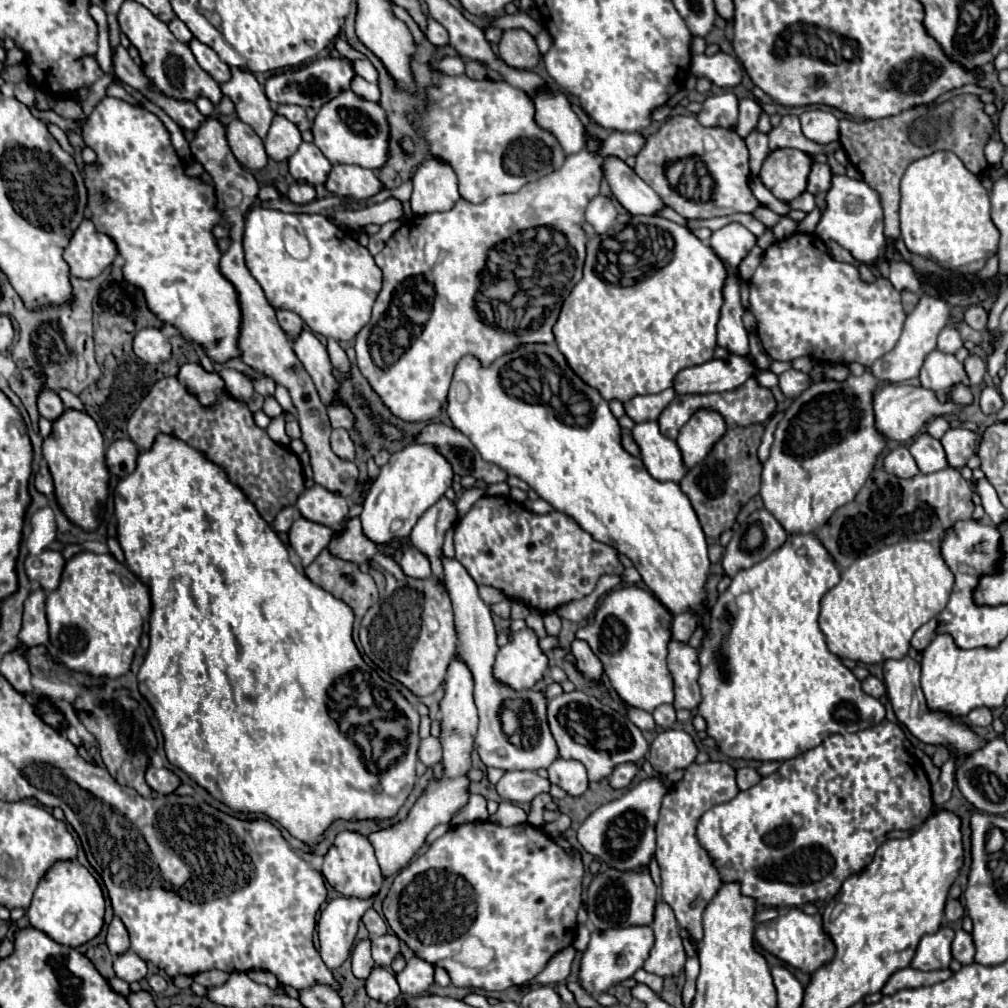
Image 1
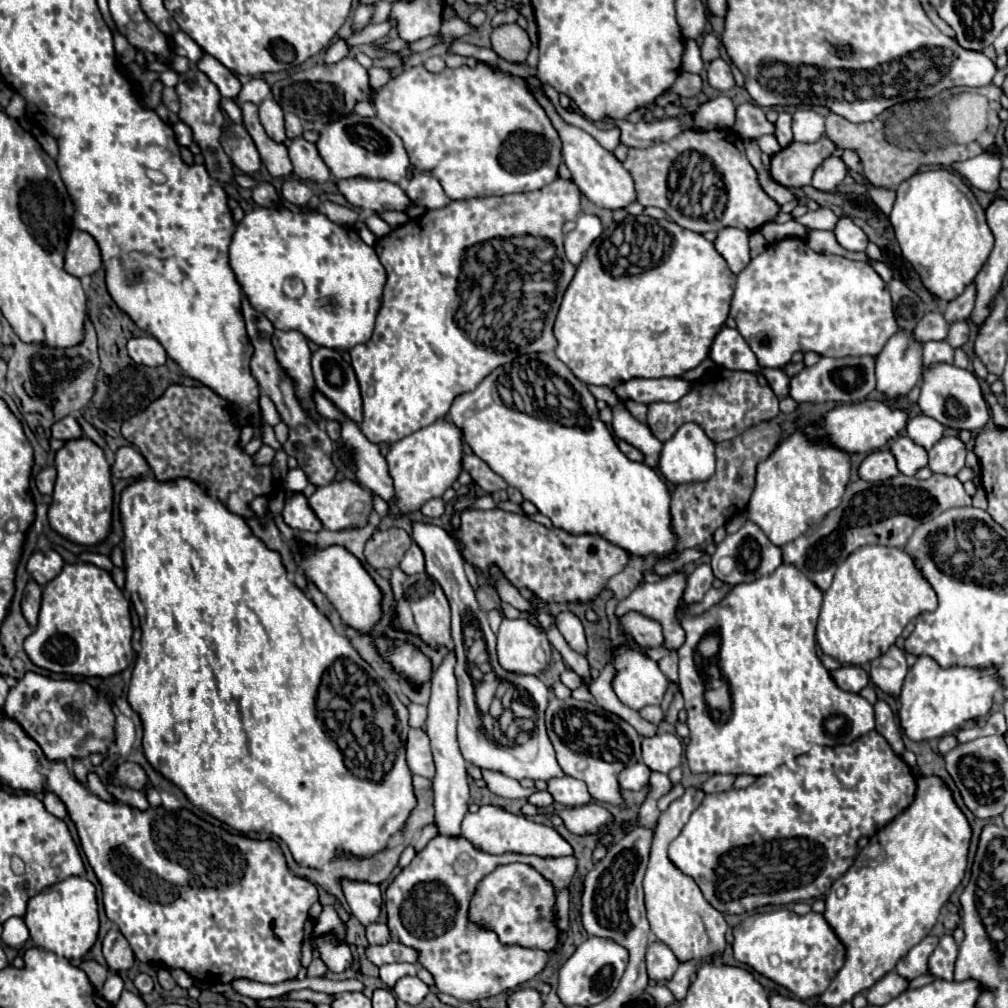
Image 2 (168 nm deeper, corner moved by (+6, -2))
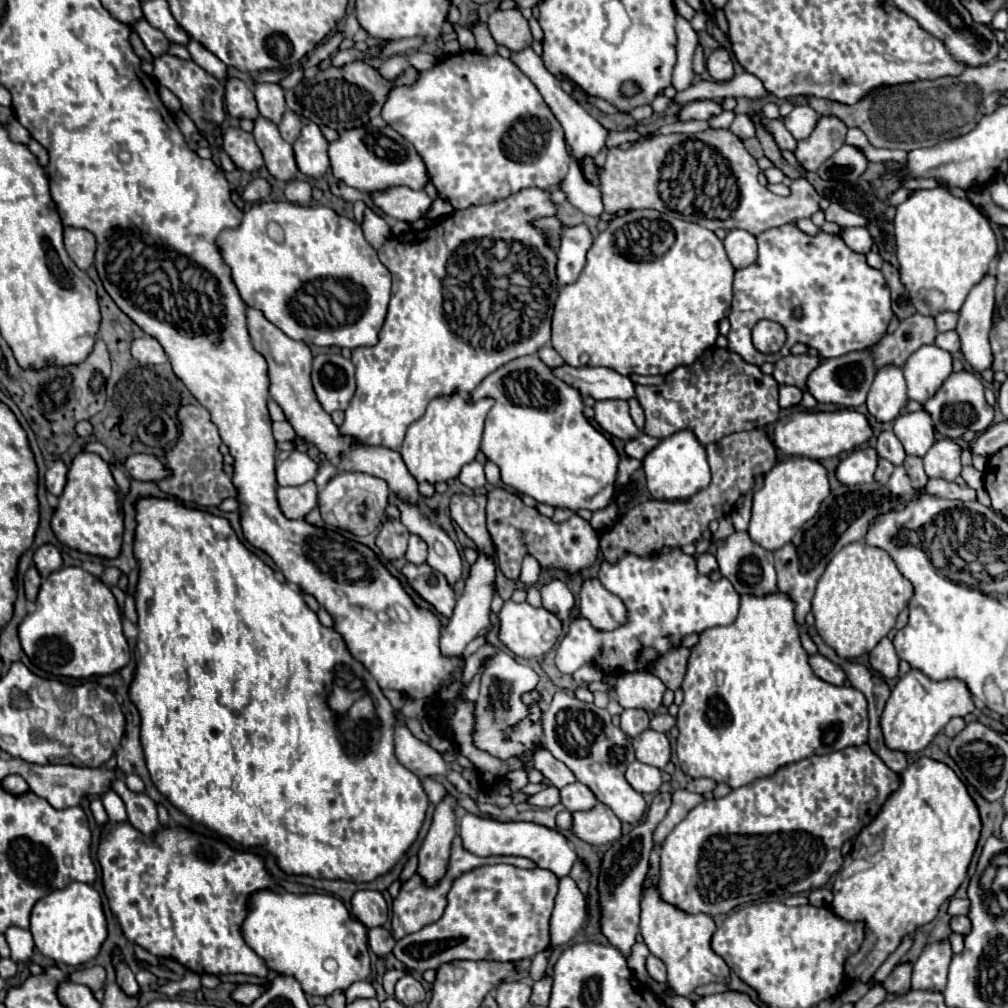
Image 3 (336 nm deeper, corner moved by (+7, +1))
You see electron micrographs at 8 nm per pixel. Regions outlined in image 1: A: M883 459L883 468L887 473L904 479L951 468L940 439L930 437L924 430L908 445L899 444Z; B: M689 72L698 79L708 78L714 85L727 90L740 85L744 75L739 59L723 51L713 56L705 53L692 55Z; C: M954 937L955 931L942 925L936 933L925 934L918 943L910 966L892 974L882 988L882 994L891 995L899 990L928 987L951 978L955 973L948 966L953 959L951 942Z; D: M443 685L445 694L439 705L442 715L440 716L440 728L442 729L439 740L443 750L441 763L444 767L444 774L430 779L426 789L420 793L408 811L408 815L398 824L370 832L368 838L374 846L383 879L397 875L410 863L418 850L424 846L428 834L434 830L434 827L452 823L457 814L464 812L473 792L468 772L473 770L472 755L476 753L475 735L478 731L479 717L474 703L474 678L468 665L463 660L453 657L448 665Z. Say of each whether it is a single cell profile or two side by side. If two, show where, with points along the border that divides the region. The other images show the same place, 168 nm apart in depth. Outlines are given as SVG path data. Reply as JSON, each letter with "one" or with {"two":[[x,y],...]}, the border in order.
{"A":{"two":[[908,445],[909,451],[921,473]]},"B":"one","C":{"two":[[910,966],[923,970],[947,968]]},"D":"one"}

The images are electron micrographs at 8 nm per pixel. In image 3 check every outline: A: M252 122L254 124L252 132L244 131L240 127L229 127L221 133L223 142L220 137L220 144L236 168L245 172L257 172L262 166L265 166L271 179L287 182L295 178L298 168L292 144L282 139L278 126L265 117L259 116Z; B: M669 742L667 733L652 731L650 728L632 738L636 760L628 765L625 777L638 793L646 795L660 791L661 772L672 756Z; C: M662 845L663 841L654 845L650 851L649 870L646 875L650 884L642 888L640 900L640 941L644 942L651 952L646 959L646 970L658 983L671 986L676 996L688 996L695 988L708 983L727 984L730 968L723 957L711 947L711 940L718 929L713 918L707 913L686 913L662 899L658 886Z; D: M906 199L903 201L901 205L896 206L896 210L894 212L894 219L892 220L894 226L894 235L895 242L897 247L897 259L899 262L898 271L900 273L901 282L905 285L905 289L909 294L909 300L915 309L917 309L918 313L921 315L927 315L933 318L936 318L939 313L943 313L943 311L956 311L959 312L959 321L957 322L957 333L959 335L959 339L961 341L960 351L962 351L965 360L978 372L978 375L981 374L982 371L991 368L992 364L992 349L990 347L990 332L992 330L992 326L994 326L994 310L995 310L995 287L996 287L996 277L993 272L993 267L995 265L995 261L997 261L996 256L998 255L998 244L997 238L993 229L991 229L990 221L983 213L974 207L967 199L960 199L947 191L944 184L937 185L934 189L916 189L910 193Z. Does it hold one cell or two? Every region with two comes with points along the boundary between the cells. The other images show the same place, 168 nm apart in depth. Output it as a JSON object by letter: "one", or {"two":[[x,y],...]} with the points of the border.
{"A":{"two":[[252,132],[252,136],[262,155],[264,165]]},"B":{"two":[[636,760],[638,759],[656,766],[661,770]]},"C":{"two":[[651,954],[654,954],[666,967],[666,983]]},"D":{"two":[[991,270],[968,291],[959,311]]}}

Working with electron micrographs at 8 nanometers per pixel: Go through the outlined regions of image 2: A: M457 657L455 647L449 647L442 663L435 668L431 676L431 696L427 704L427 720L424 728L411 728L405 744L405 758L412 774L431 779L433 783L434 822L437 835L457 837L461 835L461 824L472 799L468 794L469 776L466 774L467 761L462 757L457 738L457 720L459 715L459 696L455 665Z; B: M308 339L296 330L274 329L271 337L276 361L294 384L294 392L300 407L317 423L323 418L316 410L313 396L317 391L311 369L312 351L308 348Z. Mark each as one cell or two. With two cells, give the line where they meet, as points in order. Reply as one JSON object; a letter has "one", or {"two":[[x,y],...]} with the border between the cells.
{"A":{"two":[[424,728],[430,742],[430,751],[434,762],[434,775],[432,779]]},"B":"one"}

